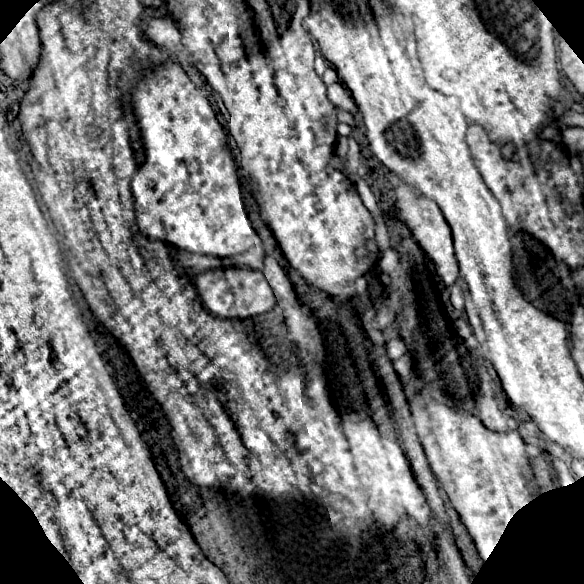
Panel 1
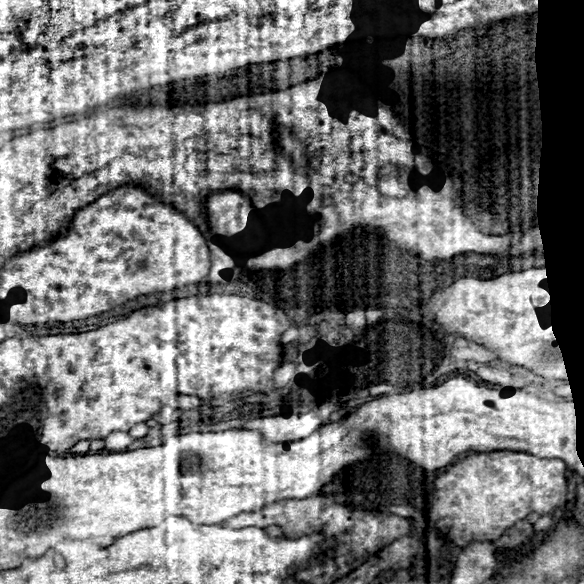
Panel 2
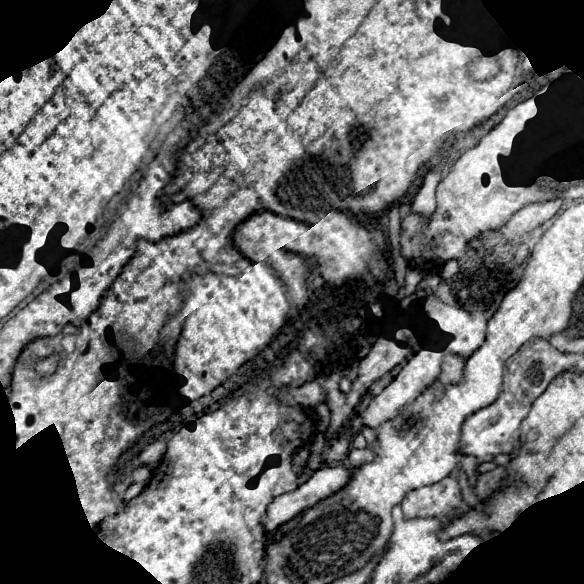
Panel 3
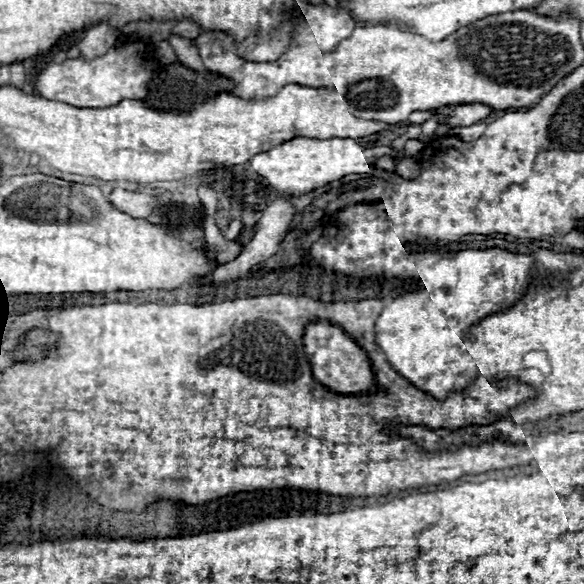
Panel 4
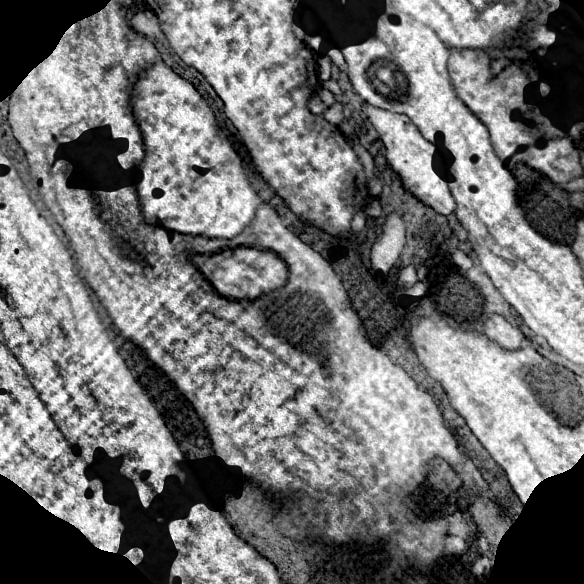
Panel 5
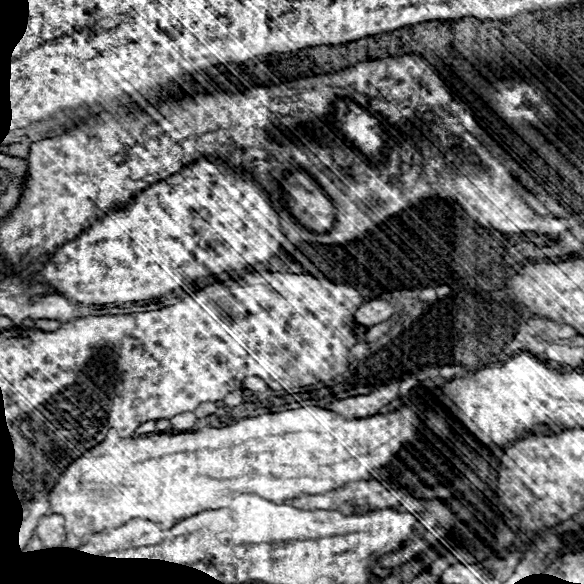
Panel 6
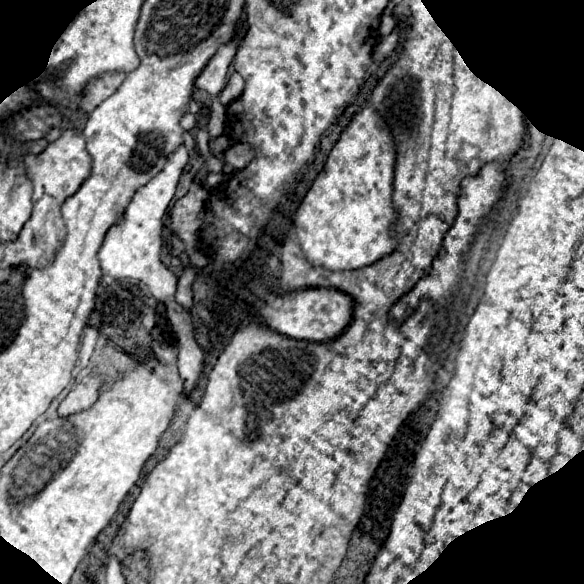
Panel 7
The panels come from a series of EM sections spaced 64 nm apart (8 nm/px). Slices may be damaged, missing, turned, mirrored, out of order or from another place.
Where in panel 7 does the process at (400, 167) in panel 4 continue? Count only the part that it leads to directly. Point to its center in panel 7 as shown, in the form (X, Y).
(237, 155)

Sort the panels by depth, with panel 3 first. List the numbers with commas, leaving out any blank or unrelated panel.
3, 7, 4, 5, 1, 2, 6

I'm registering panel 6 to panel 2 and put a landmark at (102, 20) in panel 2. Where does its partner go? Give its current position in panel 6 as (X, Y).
(171, 0)

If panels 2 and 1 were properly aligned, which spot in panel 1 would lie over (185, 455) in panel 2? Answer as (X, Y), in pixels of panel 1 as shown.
(391, 136)

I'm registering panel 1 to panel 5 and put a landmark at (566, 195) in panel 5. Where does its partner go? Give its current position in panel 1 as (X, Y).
(569, 277)

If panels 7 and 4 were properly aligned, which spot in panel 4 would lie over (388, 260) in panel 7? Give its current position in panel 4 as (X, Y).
(422, 390)

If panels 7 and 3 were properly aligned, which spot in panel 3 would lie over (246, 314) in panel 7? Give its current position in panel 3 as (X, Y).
(357, 239)

